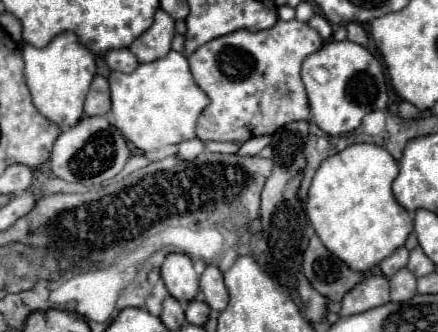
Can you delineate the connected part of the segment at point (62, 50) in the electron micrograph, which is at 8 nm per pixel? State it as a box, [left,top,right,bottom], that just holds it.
[22,33,96,127]

